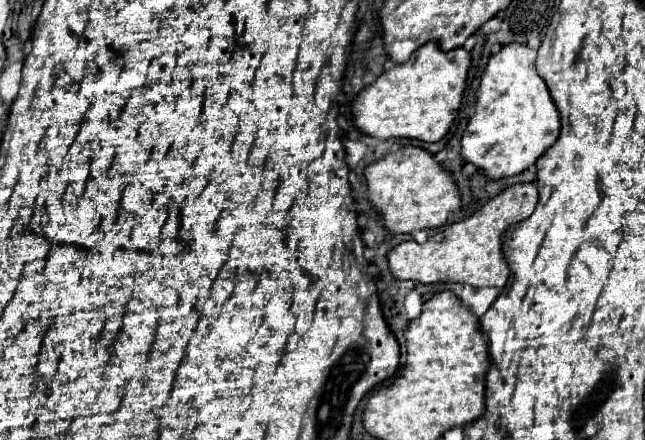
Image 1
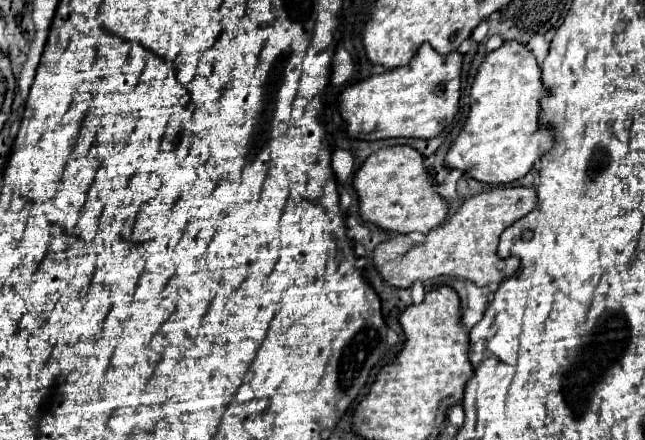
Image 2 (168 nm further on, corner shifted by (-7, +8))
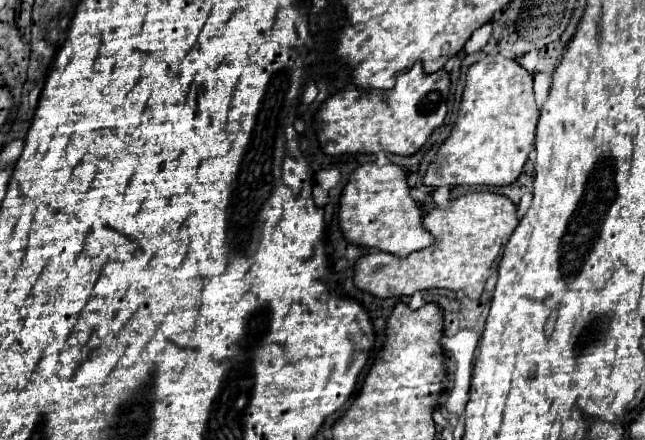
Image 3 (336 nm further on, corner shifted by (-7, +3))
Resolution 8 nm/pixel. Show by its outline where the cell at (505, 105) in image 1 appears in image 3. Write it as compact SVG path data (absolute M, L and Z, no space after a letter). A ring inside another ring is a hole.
M498 54L498 56L486 56L474 62L466 74L466 88L462 92L462 102L460 102L456 124L450 136L440 146L436 158L428 166L422 178L424 186L432 186L432 188L450 186L452 188L452 186L508 186L512 184L520 176L522 166L526 164L528 154L534 146L536 122L538 122L538 108L534 102L532 76L516 60L508 60Z

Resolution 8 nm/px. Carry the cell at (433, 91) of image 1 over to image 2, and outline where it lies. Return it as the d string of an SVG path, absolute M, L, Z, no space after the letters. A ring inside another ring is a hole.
M424 43L408 65L350 85L340 95L340 113L346 121L348 135L366 141L392 137L438 137L458 113L462 61L464 55L458 51L440 55Z

